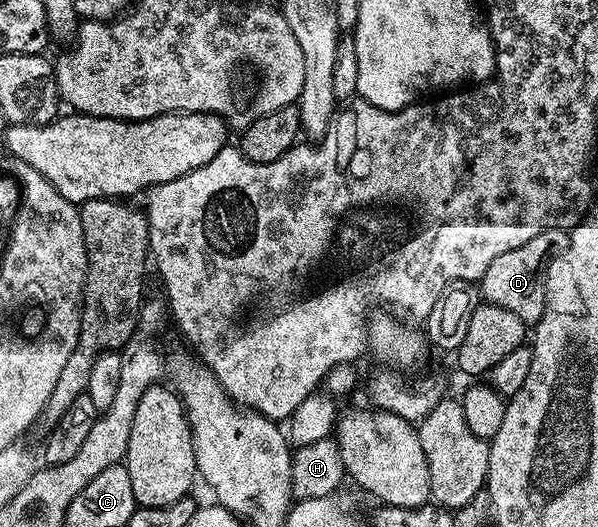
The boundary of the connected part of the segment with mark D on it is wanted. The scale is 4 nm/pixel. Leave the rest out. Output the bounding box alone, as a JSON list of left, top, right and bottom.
[478,228,568,326]

